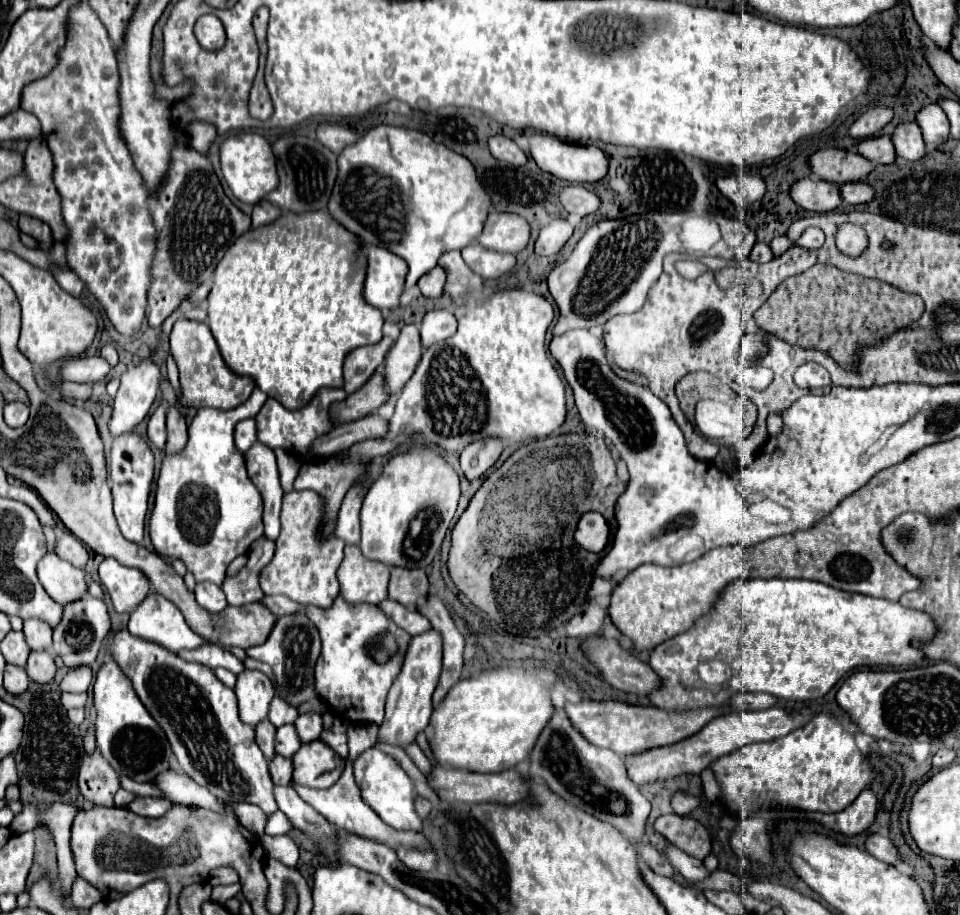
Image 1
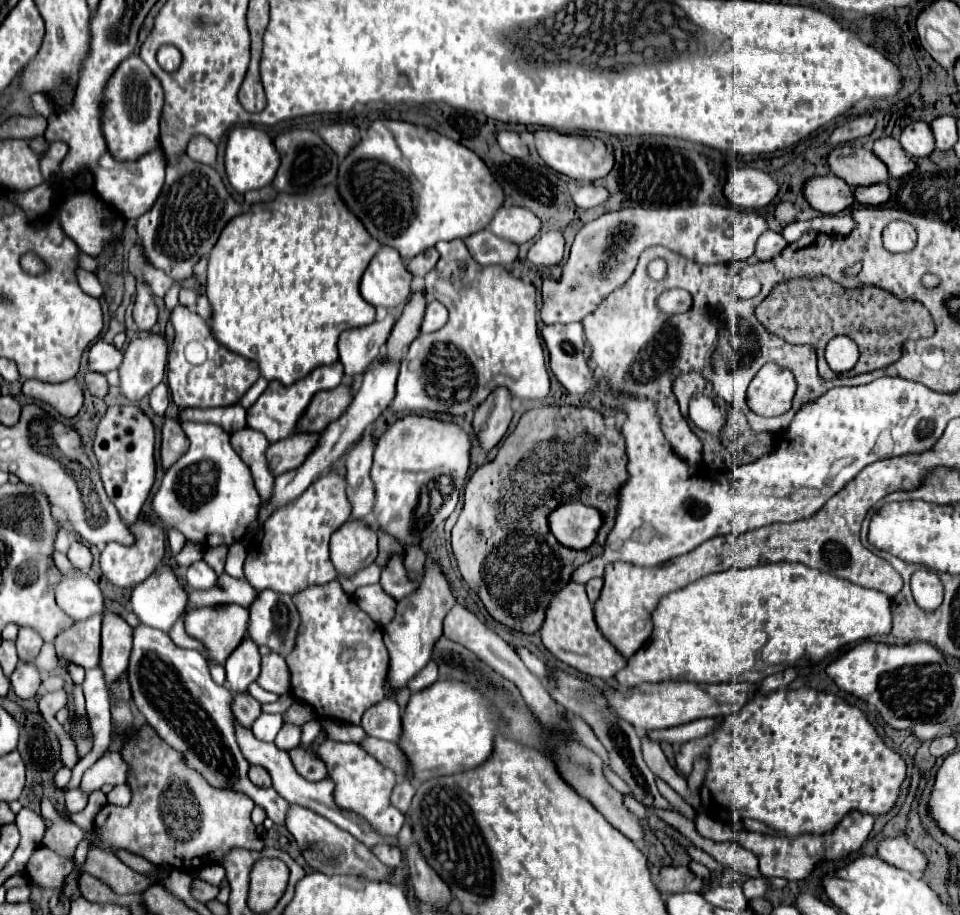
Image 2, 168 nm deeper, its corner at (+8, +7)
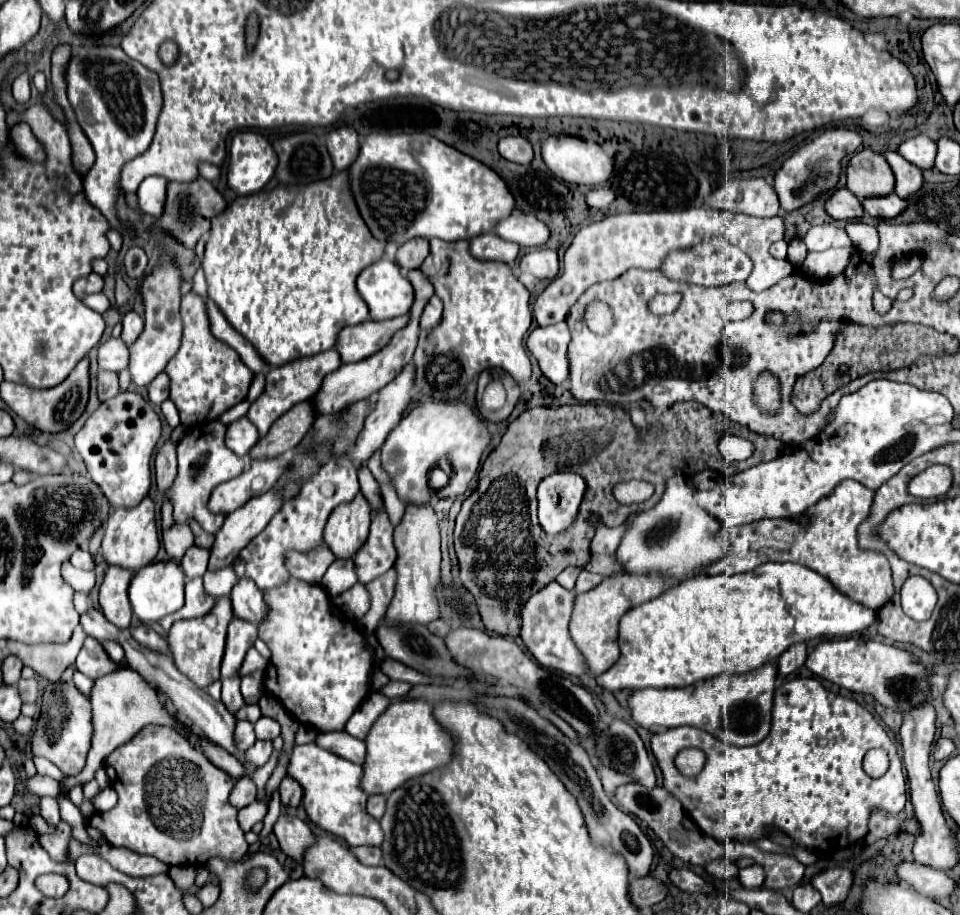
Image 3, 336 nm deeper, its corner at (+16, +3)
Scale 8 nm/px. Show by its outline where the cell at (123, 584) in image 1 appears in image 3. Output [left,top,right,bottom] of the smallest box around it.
[102,497,160,573]

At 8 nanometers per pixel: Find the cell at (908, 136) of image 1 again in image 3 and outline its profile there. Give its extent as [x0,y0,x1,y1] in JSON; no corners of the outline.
[898,135,936,169]

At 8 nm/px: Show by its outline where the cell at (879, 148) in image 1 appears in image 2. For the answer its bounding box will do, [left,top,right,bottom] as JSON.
[872,137,916,179]

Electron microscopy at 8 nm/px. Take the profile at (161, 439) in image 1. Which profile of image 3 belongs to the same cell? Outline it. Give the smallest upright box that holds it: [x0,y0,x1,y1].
[148,373,168,405]

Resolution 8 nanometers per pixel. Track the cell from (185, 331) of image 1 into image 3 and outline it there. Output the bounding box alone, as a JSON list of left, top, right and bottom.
[164,293,254,427]

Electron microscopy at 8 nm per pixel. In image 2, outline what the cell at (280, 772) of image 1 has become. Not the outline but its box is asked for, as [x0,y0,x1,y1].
[248,765,270,787]

